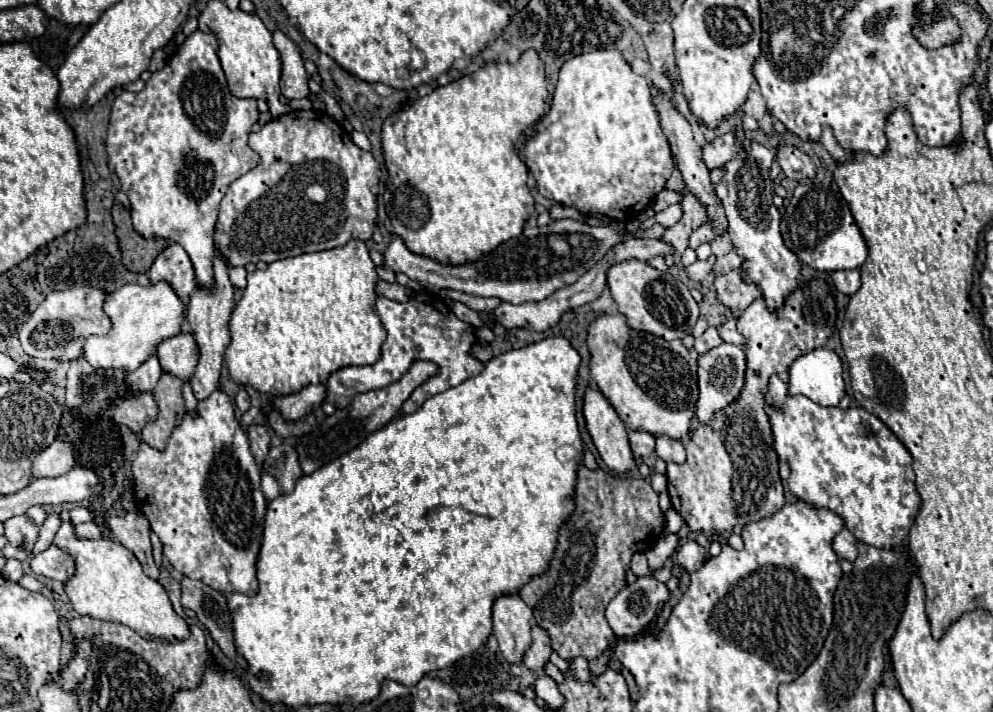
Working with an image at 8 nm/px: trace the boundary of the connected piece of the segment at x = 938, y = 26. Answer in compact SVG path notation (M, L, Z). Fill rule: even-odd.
M946 18L946 20L936 20L934 24L928 24L926 28L918 28L914 30L914 34L922 46L940 48L944 44L956 42L960 36L960 28L954 18Z

